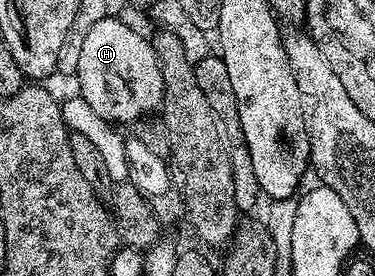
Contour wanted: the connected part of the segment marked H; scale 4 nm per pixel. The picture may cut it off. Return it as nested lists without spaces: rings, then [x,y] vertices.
[[[121,17],[100,20],[80,47],[77,93],[105,122],[134,122],[162,105],[164,80],[151,39],[137,34]]]

